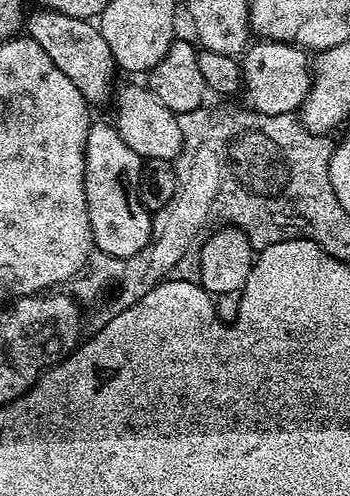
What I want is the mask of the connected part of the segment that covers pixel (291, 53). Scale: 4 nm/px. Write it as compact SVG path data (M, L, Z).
M253 41L242 55L242 98L245 98L248 101L245 103L258 114L266 116L295 115L304 105L308 89L312 87L312 72L313 67L310 65L309 55L301 47L291 46L289 42Z

